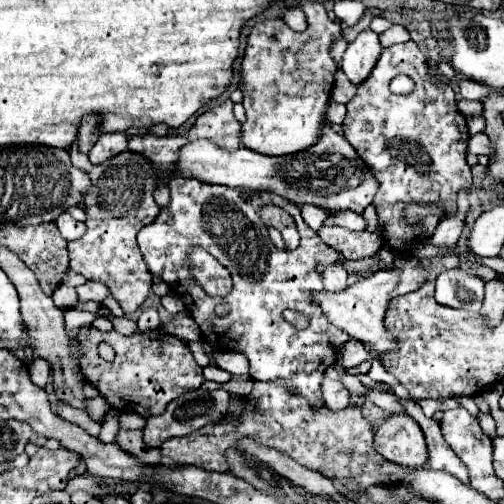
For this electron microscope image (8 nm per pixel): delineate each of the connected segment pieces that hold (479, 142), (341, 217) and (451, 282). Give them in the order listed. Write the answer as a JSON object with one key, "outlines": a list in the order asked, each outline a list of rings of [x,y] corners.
{"outlines":[[[[476,133],[468,141],[468,153],[472,155],[492,155],[494,147],[490,145],[490,139],[484,133]]],[[[326,209],[326,213],[330,215],[326,225],[338,225],[338,227],[348,227],[354,231],[364,231],[368,227],[366,219],[360,213],[354,211],[334,211],[334,209]]],[[[464,269],[442,271],[436,279],[436,301],[446,307],[478,311],[484,299],[484,283]]]]}

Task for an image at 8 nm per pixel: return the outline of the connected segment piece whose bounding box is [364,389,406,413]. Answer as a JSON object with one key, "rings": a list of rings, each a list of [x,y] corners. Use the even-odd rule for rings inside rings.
{"rings":[[[368,389],[364,396],[367,400],[373,402],[378,407],[389,411],[389,413],[406,412],[406,410],[400,404],[399,399],[394,394],[380,392],[375,389]]]}

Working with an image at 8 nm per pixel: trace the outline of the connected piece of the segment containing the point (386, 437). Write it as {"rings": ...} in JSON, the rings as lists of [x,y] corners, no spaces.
{"rings":[[[390,415],[374,433],[374,449],[390,463],[418,469],[428,461],[420,425],[410,415]]]}

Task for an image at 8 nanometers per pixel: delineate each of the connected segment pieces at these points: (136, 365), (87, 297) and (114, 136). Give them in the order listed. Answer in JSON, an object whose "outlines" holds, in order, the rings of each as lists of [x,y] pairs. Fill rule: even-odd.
{"outlines":[[[[84,327],[76,333],[76,341],[80,343],[82,373],[86,373],[86,379],[100,391],[108,405],[122,413],[138,413],[142,417],[160,415],[170,401],[204,383],[202,367],[194,361],[188,345],[174,335],[166,335],[162,329],[126,337],[114,331],[102,333],[94,327]],[[102,341],[116,351],[114,361],[104,361],[98,355],[98,343]]],[[[86,281],[76,291],[78,291],[80,301],[96,301],[96,303],[102,303],[102,299],[106,299],[110,295],[110,291],[106,287],[102,287],[102,283],[92,283],[92,281]]],[[[102,133],[98,143],[88,153],[90,163],[100,165],[100,163],[112,159],[114,155],[118,155],[126,149],[126,143],[128,143],[128,139],[124,133]]]]}

